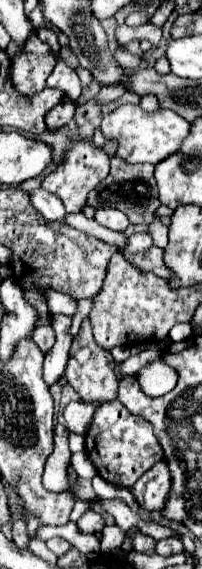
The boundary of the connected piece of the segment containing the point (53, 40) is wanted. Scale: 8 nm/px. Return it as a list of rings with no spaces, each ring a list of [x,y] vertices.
[[[41,28],[39,32],[37,32],[37,36],[41,38],[42,42],[45,42],[45,44],[48,44],[48,46],[51,46],[51,50],[57,54],[59,52],[59,42],[58,42],[58,36],[53,32],[53,30],[47,30],[47,28]]]

